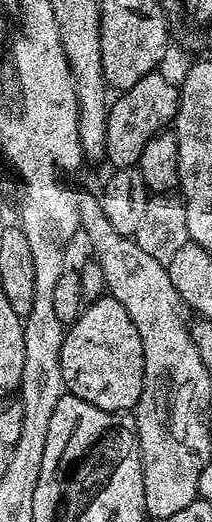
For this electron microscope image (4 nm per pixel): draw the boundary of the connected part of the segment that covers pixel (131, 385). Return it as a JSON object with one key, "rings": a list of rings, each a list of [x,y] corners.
{"rings":[[[108,293],[82,308],[78,320],[66,327],[60,349],[60,369],[66,391],[105,411],[130,413],[140,401],[144,381],[144,349],[128,309]]]}

